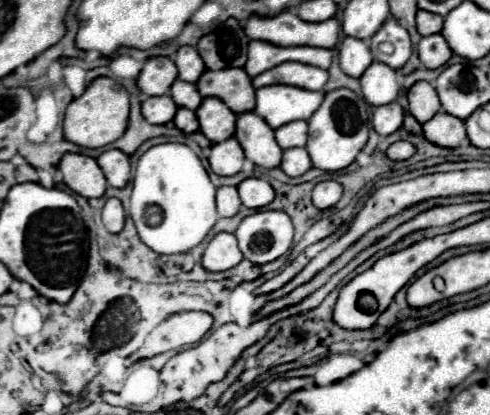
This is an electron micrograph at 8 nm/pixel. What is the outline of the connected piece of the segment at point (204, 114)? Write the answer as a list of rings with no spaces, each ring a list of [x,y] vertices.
[[[204,98],[200,108],[196,110],[198,122],[200,122],[200,132],[214,144],[224,142],[234,136],[234,124],[236,124],[236,114],[216,98]]]

